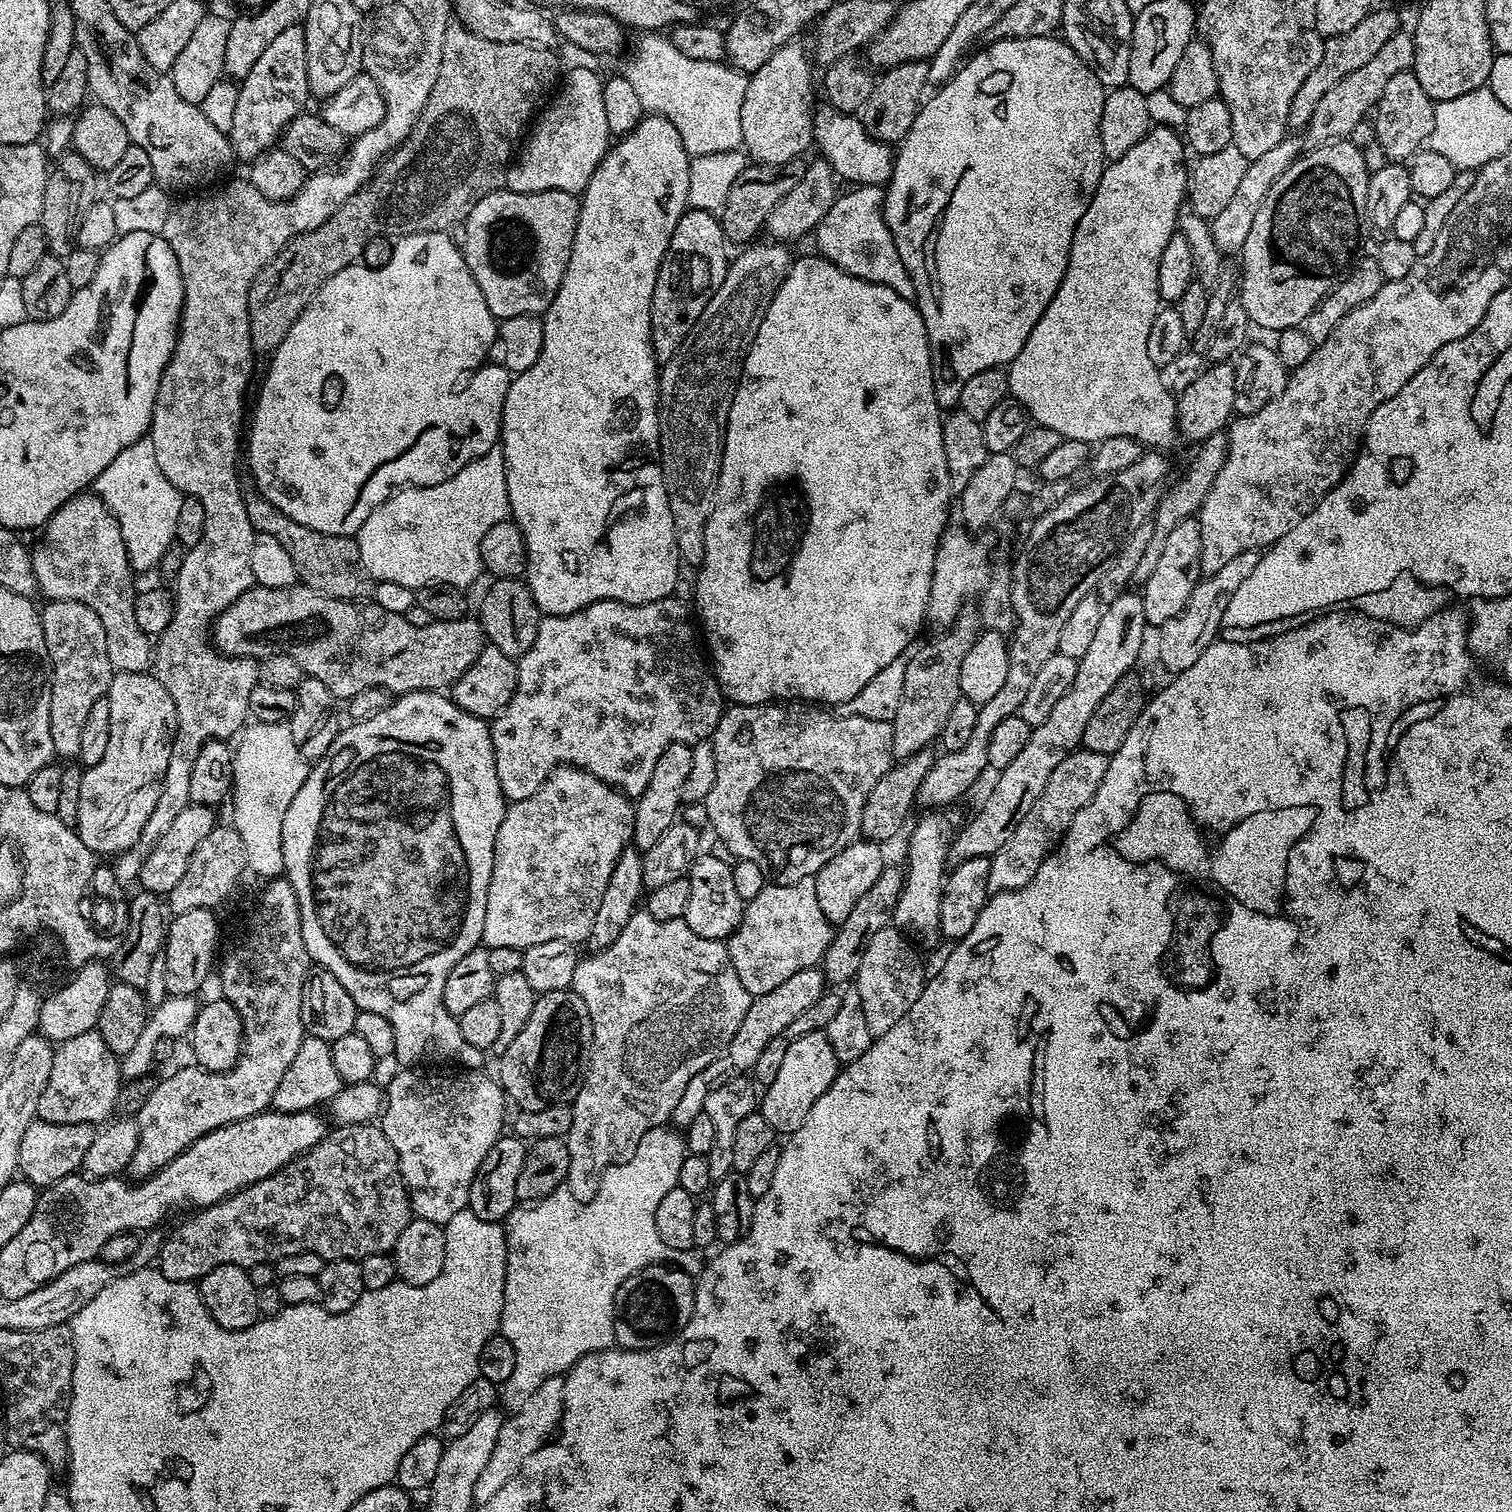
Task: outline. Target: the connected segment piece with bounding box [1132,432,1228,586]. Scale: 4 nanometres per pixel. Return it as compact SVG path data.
M1215 432L1210 434L1210 438L1199 441L1195 445L1196 453L1192 456L1192 461L1188 464L1188 469L1180 476L1177 484L1170 484L1164 489L1164 495L1156 504L1156 510L1152 513L1150 519L1152 522L1152 533L1150 542L1146 545L1146 551L1143 552L1142 558L1138 558L1138 566L1134 570L1132 580L1137 585L1144 585L1154 574L1155 568L1158 567L1158 558L1166 546L1166 538L1178 526L1178 522L1195 517L1198 509L1206 502L1206 494L1210 494L1210 486L1214 486L1214 478L1218 478L1218 470L1226 462L1228 453L1228 437L1224 432Z

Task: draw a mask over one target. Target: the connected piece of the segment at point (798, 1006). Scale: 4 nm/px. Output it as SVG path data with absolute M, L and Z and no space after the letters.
M814 967L798 970L798 974L786 978L786 982L782 982L782 986L777 986L775 990L770 990L770 994L755 997L750 1010L746 1010L746 1018L742 1018L742 1026L738 1026L738 1034L734 1034L728 1051L710 1066L706 1066L706 1070L690 1078L682 1098L678 1098L678 1106L672 1111L671 1123L680 1130L687 1128L688 1124L694 1122L694 1118L698 1118L698 1114L704 1110L706 1098L712 1091L730 1078L751 1073L762 1050L770 1046L771 1040L778 1038L778 1034L782 1034L782 1030L786 1030L786 1026L794 1022L794 1018L806 1014L806 1010L810 1010L810 1006L814 1006L814 1002L818 1002L818 998L823 996L825 991L826 981L823 971L819 967Z

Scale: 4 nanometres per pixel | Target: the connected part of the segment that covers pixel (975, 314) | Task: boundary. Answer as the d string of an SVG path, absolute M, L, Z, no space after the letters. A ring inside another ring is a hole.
M1055 35L1023 36L1009 40L992 40L981 52L975 52L961 63L945 84L939 85L933 91L936 92L933 96L931 93L921 103L920 112L914 118L914 126L910 126L910 130L895 149L892 177L884 188L884 221L886 226L890 226L894 246L898 246L898 258L902 258L902 266L906 266L914 282L914 303L922 314L928 345L932 351L934 394L942 406L959 405L962 386L966 386L966 382L970 382L974 374L982 374L982 370L991 368L1004 368L1011 364L1018 350L1026 346L1030 330L1038 326L1038 318L1042 318L1046 306L1050 306L1050 298L1054 298L1054 294L1058 294L1058 286L1062 286L1062 278L1070 262L1074 230L1078 230L1078 222L1082 222L1082 214L1086 214L1086 206L1090 206L1094 190L1098 190L1098 182L1106 167L1100 137L1106 88L1068 43Z

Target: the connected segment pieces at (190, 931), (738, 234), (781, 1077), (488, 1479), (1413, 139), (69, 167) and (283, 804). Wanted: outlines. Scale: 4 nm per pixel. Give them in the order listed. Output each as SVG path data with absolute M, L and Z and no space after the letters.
M203 908L202 910L186 910L186 914L175 914L167 921L166 931L164 933L164 947L162 949L162 955L164 957L164 961L166 962L166 990L170 996L196 996L199 993L199 988L203 986L204 983L208 980L208 975L213 975L214 972L214 960L212 964L212 958L217 957L218 954L218 945L221 943L220 940L220 924L216 921L217 913L213 911L211 908Z
M803 159L791 160L785 164L756 164L745 167L742 174L738 174L738 182L730 186L730 195L726 197L726 206L718 213L718 219L724 231L725 241L729 245L747 246L757 239L756 236L767 225L770 210L798 186L802 174L806 174L808 164Z
M817 1030L810 1034L802 1034L802 1038L794 1038L790 1046L786 1046L786 1054L782 1054L782 1066L778 1069L778 1078L766 1085L765 1094L759 1101L758 1110L770 1122L773 1133L791 1134L806 1122L806 1114L826 1094L826 1090L834 1082L842 1065L834 1054L834 1046L830 1046L827 1031Z
M564 1376L546 1378L534 1394L530 1394L526 1406L515 1409L505 1419L502 1430L498 1430L498 1442L494 1442L494 1450L490 1450L490 1458L486 1461L482 1474L478 1474L478 1482L474 1482L474 1501L476 1504L485 1504L522 1470L522 1462L530 1458L543 1444L552 1439L560 1427L560 1419L564 1416Z
M1409 70L1394 74L1394 78L1390 78L1374 109L1375 143L1380 144L1382 150L1386 150L1389 161L1411 161L1412 157L1427 145L1428 135L1434 130L1435 109L1436 104L1426 94L1426 90L1422 90L1415 72Z
M75 150L63 153L51 165L46 182L46 194L42 198L42 214L39 222L46 234L48 251L51 255L63 258L69 256L73 248L77 247L78 226L82 226L82 218L86 210L90 210L90 206L98 198L96 179L98 179L96 169L92 168L90 162L86 162L86 158L79 156Z
M249 723L247 727L239 733L238 741L240 745L235 745L232 753L232 790L230 793L230 805L232 804L232 817L230 823L232 827L238 830L238 834L242 834L242 846L248 855L246 868L249 873L257 872L263 878L280 878L284 876L284 859L282 858L282 818L286 818L286 810L290 810L290 802L294 802L294 794L298 794L298 790L302 790L302 782L306 782L309 761L302 758L302 754L298 750L298 742L293 739L287 724L257 724Z

